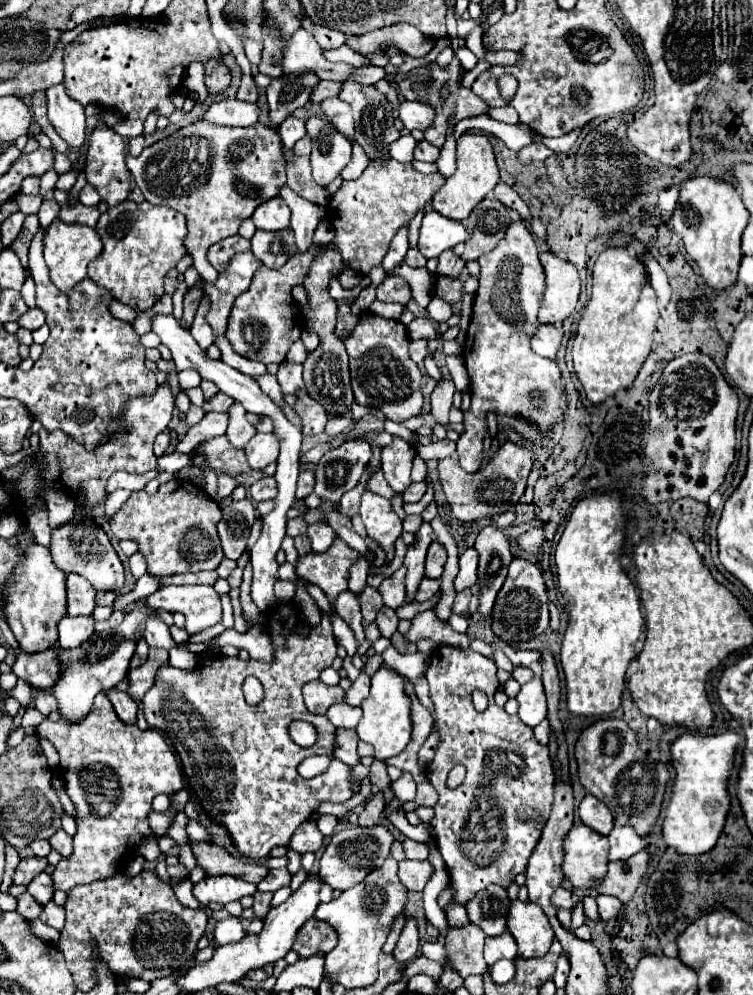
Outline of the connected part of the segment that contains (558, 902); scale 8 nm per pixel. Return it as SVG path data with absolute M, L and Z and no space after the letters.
M559 888L555 894L553 894L553 902L555 906L565 906L565 908L573 908L575 906L575 900L573 900L573 894L565 888Z

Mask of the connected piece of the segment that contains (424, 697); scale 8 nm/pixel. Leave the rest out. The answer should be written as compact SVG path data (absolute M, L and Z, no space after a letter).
M419 678L419 680L417 680L415 692L417 692L419 702L433 714L433 712L435 712L435 706L433 706L433 700L431 700L431 696L429 696L429 686L427 686L427 680L425 680L425 678Z

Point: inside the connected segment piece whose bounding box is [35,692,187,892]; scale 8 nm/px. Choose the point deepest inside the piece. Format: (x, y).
(111, 770)

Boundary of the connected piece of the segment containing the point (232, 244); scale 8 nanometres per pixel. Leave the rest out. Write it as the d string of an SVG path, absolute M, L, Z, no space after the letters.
M235 234L235 236L229 236L227 240L221 240L219 244L213 244L207 252L207 260L211 262L211 266L217 272L223 272L223 268L227 268L227 262L231 260L231 256L235 256L239 252L247 252L249 248L251 248L249 240Z

